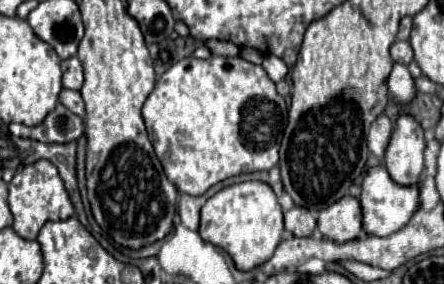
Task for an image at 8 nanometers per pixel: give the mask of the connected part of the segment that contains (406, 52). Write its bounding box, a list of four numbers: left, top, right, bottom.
[391,41,413,65]

